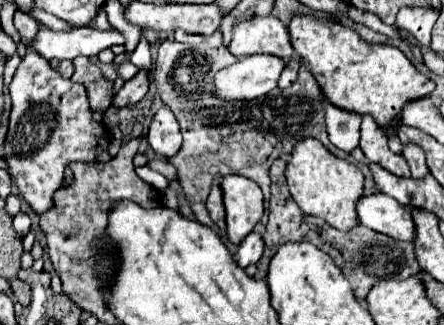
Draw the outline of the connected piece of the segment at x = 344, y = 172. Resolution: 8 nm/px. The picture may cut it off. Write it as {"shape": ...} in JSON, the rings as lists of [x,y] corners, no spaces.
{"shape":[[[308,137],[294,145],[290,161],[286,165],[286,181],[290,187],[290,195],[304,213],[322,217],[326,223],[340,231],[346,231],[358,223],[356,201],[362,197],[364,175],[356,165],[332,155],[324,145],[320,145],[318,139]]]}

